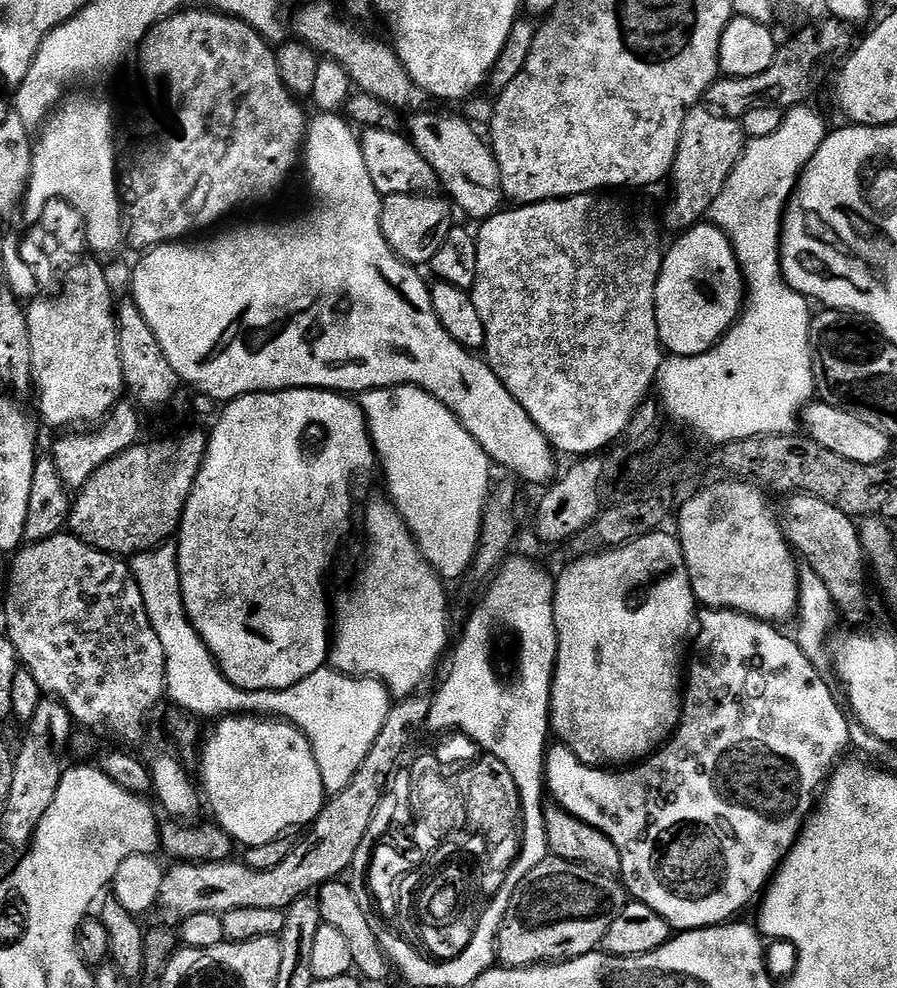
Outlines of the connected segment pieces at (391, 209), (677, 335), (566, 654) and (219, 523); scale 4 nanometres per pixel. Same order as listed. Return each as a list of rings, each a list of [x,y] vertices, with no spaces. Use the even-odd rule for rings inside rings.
[[[394,194],[383,197],[383,201],[380,225],[396,254],[413,266],[431,265],[434,254],[442,250],[442,242],[446,242],[454,227],[453,205],[447,199],[439,200],[436,194]]]
[[[701,222],[677,235],[664,253],[656,287],[656,317],[661,349],[673,356],[697,356],[710,350],[740,318],[746,285],[728,235],[711,222]]]
[[[668,530],[652,532],[620,548],[610,548],[581,556],[571,561],[572,565],[561,576],[555,577],[556,593],[554,594],[554,622],[560,649],[556,655],[556,670],[552,674],[552,706],[550,709],[550,728],[560,735],[559,743],[568,748],[580,760],[581,764],[590,764],[594,768],[605,770],[617,766],[632,766],[652,755],[675,732],[680,724],[680,710],[684,706],[682,685],[686,680],[686,653],[698,624],[698,601],[688,567],[684,561],[684,551],[679,539]]]
[[[287,388],[284,392],[251,392],[237,400],[227,401],[223,405],[224,413],[220,421],[210,428],[208,449],[200,467],[198,478],[190,490],[190,498],[184,507],[182,522],[178,533],[178,570],[184,609],[210,650],[210,654],[220,667],[220,672],[234,686],[247,692],[277,692],[286,690],[302,678],[310,678],[318,669],[328,664],[330,651],[330,596],[324,589],[324,579],[328,576],[328,567],[336,560],[340,552],[340,543],[348,536],[352,528],[352,476],[359,472],[368,472],[378,464],[376,448],[372,445],[372,436],[368,432],[368,419],[364,416],[359,403],[351,395],[343,392],[329,392],[327,388]],[[317,424],[324,431],[324,448],[317,452],[308,452],[304,445],[304,432]]]

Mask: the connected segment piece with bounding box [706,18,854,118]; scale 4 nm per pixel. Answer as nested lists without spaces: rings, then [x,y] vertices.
[[[827,18],[821,24],[812,24],[804,28],[788,45],[781,47],[776,53],[770,70],[762,70],[762,74],[754,74],[750,78],[730,76],[717,79],[708,90],[707,103],[715,111],[725,116],[744,117],[748,111],[756,107],[778,107],[783,110],[796,107],[811,101],[812,91],[816,88],[816,75],[820,72],[820,63],[831,56],[847,57],[854,47],[853,29],[842,20]]]

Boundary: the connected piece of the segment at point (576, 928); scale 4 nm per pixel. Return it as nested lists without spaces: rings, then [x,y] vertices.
[[[549,855],[518,882],[514,898],[510,898],[496,935],[499,963],[528,968],[531,964],[573,960],[597,951],[603,945],[606,930],[610,930],[629,900],[623,883],[615,875]]]

